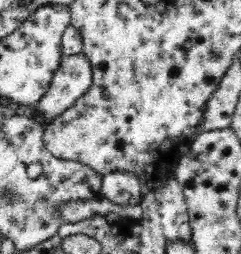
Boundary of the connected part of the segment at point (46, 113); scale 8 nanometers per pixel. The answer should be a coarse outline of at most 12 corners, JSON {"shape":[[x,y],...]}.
{"shape":[[83,54],[62,57],[33,104],[45,123],[72,108],[92,82]]}

